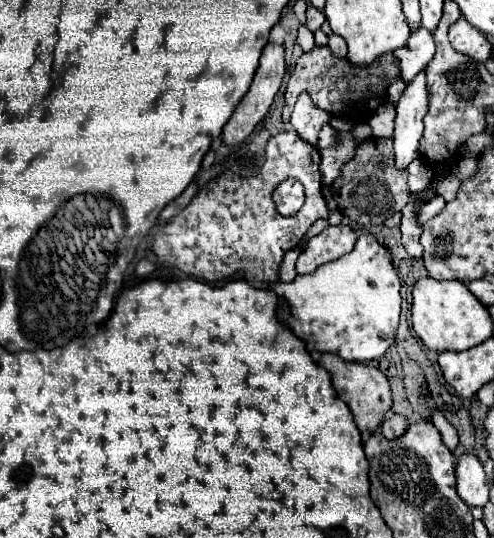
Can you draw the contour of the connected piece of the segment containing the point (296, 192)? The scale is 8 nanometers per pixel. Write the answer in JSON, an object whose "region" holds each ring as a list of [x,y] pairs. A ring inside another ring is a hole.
{"region":[[[285,180],[277,186],[277,190],[273,192],[273,200],[277,204],[279,214],[283,216],[291,216],[295,214],[303,202],[305,202],[305,194],[303,194],[303,186],[297,180]]]}

